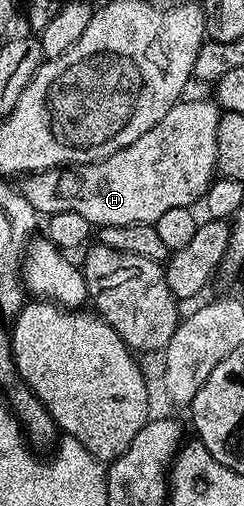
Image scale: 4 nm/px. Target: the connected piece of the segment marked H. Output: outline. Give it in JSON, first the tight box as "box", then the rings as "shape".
{"box":[19,99,223,229],"shape":[[[182,99],[147,134],[143,134],[131,146],[103,158],[98,164],[79,164],[68,168],[52,168],[46,172],[35,172],[24,177],[19,184],[22,196],[31,202],[38,214],[46,217],[63,214],[63,210],[71,210],[71,214],[79,214],[87,218],[91,226],[98,229],[107,226],[131,226],[132,224],[156,225],[167,210],[193,208],[204,197],[206,190],[215,179],[217,172],[217,135],[219,122],[223,115],[212,99]]]}

